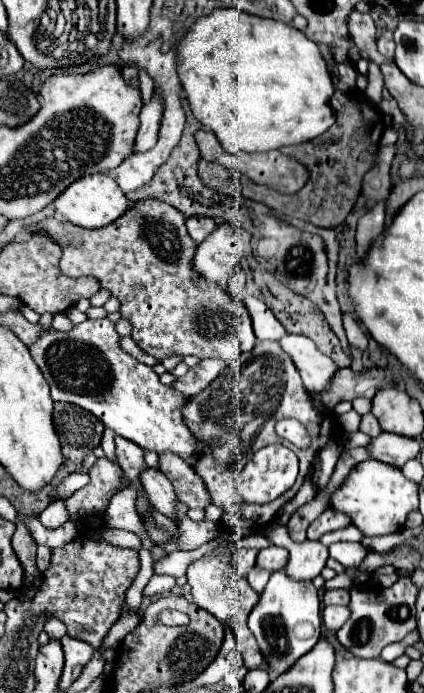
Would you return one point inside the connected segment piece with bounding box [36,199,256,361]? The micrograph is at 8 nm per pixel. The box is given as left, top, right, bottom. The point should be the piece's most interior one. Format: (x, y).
(144, 259)

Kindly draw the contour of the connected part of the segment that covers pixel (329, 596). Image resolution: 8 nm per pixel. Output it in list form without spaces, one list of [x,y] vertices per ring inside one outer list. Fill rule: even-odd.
[[[332,589],[326,591],[322,597],[324,605],[348,605],[350,603],[350,593],[346,589]]]

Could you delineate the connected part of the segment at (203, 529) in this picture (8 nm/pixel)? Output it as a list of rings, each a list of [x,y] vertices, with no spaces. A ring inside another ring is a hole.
[[[177,500],[176,503],[180,524],[178,526],[180,537],[178,541],[172,543],[161,543],[166,552],[189,551],[199,548],[201,545],[215,539],[220,534],[220,522],[202,521],[195,522],[188,518],[188,507],[185,503]]]

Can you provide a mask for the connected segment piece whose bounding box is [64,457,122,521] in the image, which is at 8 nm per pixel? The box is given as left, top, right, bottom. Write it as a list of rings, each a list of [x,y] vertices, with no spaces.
[[[106,457],[98,459],[96,465],[90,469],[92,481],[64,501],[70,519],[80,521],[86,515],[104,513],[110,505],[110,499],[120,489],[120,473],[122,469],[118,463]]]

